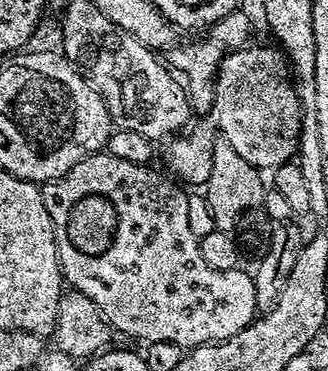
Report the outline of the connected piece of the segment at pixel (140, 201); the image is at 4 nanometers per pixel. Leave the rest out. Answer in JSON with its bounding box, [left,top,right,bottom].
[42,154,257,344]

